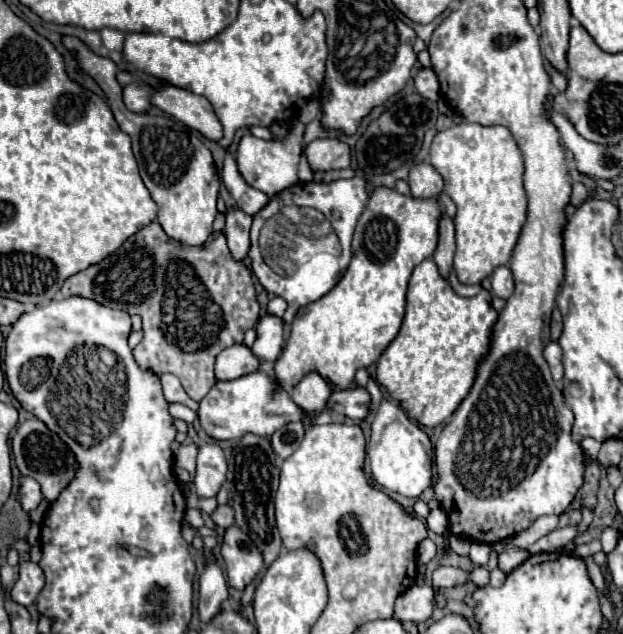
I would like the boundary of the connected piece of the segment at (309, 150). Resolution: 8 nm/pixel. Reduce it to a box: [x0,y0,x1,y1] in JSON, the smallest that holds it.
[305,138,351,172]

